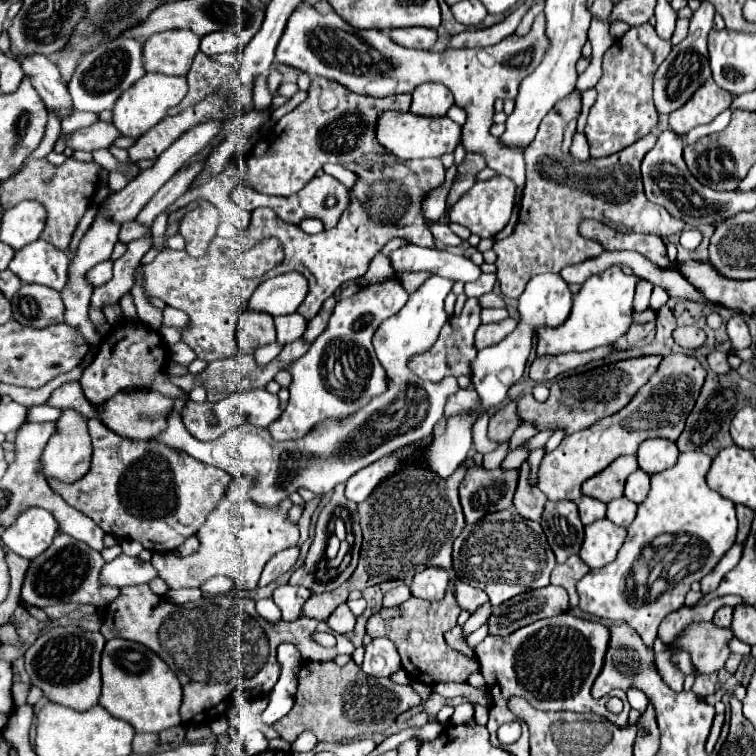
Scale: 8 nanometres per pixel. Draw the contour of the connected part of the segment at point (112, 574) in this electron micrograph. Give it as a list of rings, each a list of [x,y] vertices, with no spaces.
[[[120,555],[114,561],[104,565],[102,571],[102,583],[112,587],[126,587],[126,585],[142,585],[150,583],[158,577],[158,571],[152,567],[152,563],[144,563],[138,557]]]

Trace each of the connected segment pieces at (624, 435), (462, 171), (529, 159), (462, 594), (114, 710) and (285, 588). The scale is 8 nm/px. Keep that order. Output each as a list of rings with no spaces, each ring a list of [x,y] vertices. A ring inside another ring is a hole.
[[[674,353],[662,359],[656,373],[648,379],[648,383],[632,397],[628,407],[618,411],[616,415],[608,415],[588,429],[566,435],[562,443],[544,455],[538,467],[538,489],[550,501],[570,499],[574,503],[580,501],[580,487],[586,479],[594,477],[602,469],[606,469],[620,455],[636,455],[636,449],[642,441],[650,437],[662,437],[676,441],[684,429],[686,417],[692,411],[698,393],[702,389],[706,371],[704,367],[690,355]]]
[[[466,153],[464,161],[458,165],[458,175],[460,181],[454,183],[454,187],[450,189],[448,195],[448,205],[452,207],[474,183],[476,183],[476,175],[486,167],[486,159],[480,153]]]
[[[572,93],[564,97],[542,119],[536,139],[524,151],[526,187],[522,195],[518,225],[514,233],[493,246],[497,255],[498,283],[506,297],[518,299],[534,275],[560,273],[566,265],[582,263],[604,251],[598,243],[590,243],[576,231],[576,223],[582,217],[600,219],[618,231],[634,229],[636,233],[652,233],[658,237],[668,237],[684,229],[680,219],[672,217],[668,211],[664,211],[664,207],[650,203],[642,189],[640,159],[654,147],[658,131],[652,131],[648,137],[638,139],[634,145],[608,155],[606,159],[578,161],[568,151],[578,113],[580,95]]]
[[[454,579],[456,583],[456,599],[460,603],[462,609],[466,609],[468,613],[474,613],[480,605],[484,605],[488,601],[488,595],[484,595],[484,591],[468,587],[464,583],[460,583],[458,579]]]
[[[112,639],[102,653],[102,695],[100,705],[114,717],[128,721],[138,733],[160,733],[168,727],[180,725],[182,687],[172,669],[148,647]]]
[[[286,583],[286,585],[280,585],[280,587],[274,589],[272,599],[274,599],[274,603],[280,607],[282,619],[284,619],[284,621],[294,621],[294,619],[300,617],[302,607],[304,607],[304,603],[308,601],[310,595],[312,595],[312,593],[310,593],[306,587]]]

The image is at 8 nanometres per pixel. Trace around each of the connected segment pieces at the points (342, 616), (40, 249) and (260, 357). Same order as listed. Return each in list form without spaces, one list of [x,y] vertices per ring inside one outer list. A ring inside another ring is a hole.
[[[342,603],[340,607],[336,607],[336,611],[326,619],[326,625],[336,631],[336,633],[350,633],[354,629],[354,623],[356,623],[356,617],[352,615],[352,611],[348,609],[346,603]]]
[[[36,239],[16,251],[10,269],[24,283],[38,283],[60,291],[66,283],[68,261],[70,259],[64,251],[56,249],[44,239]]]
[[[278,343],[264,345],[264,347],[260,347],[260,349],[254,353],[254,359],[256,359],[256,363],[264,365],[264,363],[270,363],[272,359],[276,359],[276,355],[280,355],[280,351],[282,351],[282,347],[280,347]]]

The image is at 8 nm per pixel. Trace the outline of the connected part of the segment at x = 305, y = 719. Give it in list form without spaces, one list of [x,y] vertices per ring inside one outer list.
[[[302,661],[294,707],[274,723],[274,729],[290,745],[304,731],[312,731],[318,741],[342,741],[358,735],[384,733],[400,713],[420,705],[420,699],[412,685],[398,685],[392,679],[366,675],[354,661],[344,667],[332,661]]]

